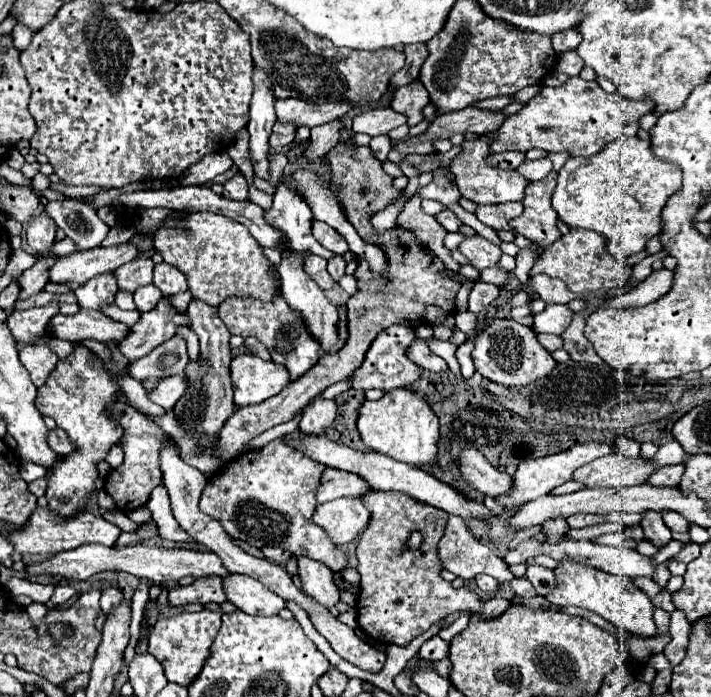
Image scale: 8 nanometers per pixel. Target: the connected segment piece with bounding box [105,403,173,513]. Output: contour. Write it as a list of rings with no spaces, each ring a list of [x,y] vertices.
[[[115,403],[115,405],[111,407],[111,413],[113,413],[113,417],[121,423],[121,427],[125,429],[125,433],[123,433],[123,437],[121,437],[121,445],[123,445],[123,451],[125,451],[125,461],[123,461],[121,467],[113,469],[113,471],[107,475],[107,479],[105,479],[105,491],[115,499],[119,511],[129,513],[129,511],[145,505],[145,503],[149,501],[151,491],[153,491],[157,485],[163,483],[163,481],[161,481],[161,467],[159,467],[159,451],[161,451],[161,445],[163,445],[161,437],[169,437],[169,441],[173,441],[173,439],[171,439],[171,435],[167,435],[159,425],[155,425],[149,417],[145,417],[143,413],[135,411],[133,407],[129,407],[129,405],[125,405],[125,403]]]

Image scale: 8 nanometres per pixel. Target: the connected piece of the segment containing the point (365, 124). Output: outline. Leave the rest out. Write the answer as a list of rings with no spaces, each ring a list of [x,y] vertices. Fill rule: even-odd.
[[[373,107],[359,113],[353,119],[353,131],[365,133],[369,137],[377,137],[377,135],[387,135],[391,129],[403,125],[405,121],[407,117],[393,111],[391,107]]]

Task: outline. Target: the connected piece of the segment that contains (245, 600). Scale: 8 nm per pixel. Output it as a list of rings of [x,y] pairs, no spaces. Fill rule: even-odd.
[[[229,575],[223,577],[223,585],[227,601],[249,615],[277,615],[285,607],[285,601],[279,595],[269,591],[253,577]]]

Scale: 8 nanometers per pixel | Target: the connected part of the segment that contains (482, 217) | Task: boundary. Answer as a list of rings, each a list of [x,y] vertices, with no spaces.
[[[499,203],[499,205],[479,205],[477,219],[493,229],[511,229],[509,219],[523,213],[523,203]]]

